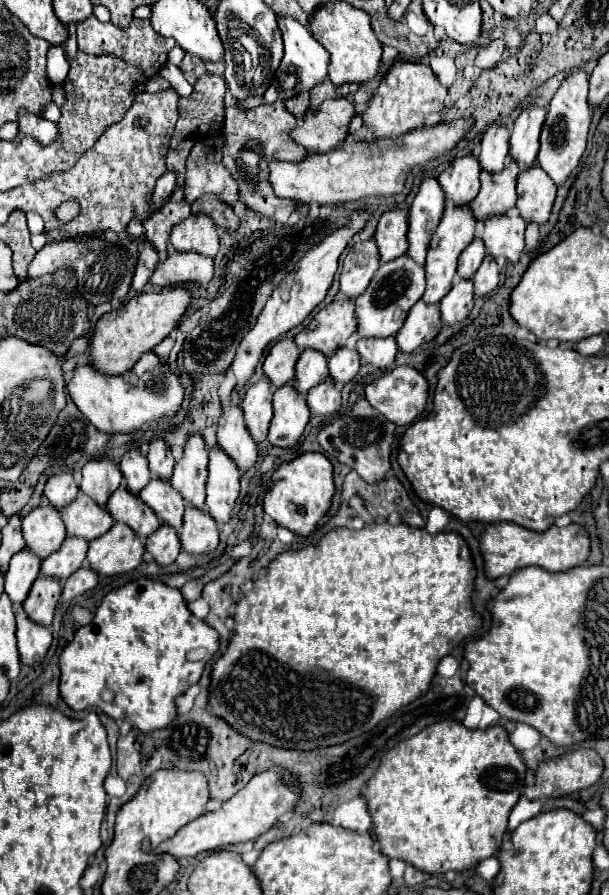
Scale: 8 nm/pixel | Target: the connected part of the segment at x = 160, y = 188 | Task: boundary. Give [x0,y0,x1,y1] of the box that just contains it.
[154,170,176,208]

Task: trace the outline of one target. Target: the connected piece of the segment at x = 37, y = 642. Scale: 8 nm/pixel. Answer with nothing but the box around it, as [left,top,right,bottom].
[16,610,52,666]

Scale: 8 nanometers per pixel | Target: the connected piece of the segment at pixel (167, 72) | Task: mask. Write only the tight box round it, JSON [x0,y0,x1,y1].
[160,64,194,96]

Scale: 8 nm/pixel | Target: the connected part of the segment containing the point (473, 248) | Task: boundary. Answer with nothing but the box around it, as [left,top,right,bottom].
[458,238,486,280]

